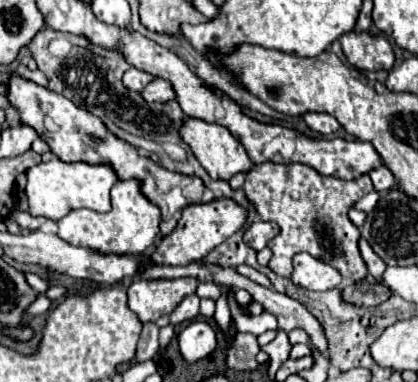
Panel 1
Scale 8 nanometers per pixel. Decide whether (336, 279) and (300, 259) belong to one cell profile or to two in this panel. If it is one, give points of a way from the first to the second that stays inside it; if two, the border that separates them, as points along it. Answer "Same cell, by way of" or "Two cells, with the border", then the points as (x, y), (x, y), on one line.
Same cell, by way of (319, 268)

